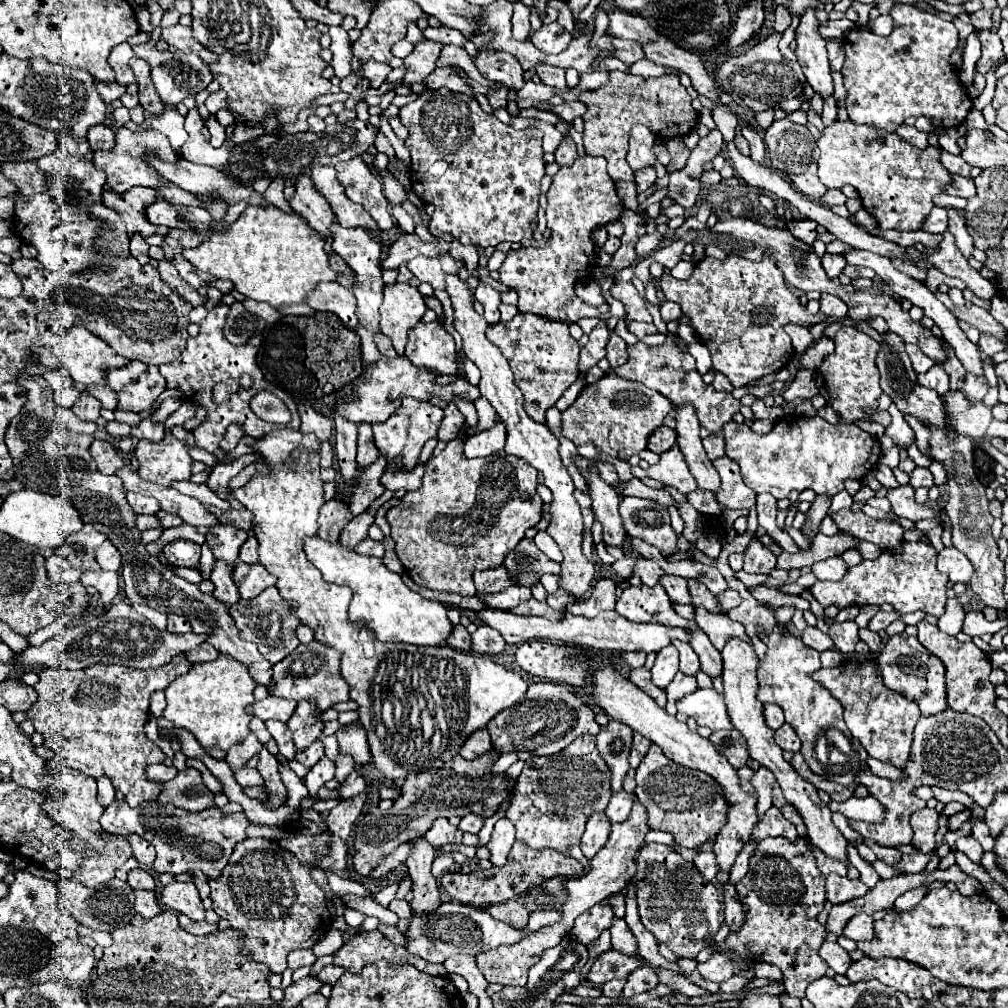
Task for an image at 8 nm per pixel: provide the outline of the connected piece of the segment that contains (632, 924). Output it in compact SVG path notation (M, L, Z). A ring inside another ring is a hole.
M635 885L629 887L629 893L627 893L627 901L625 901L625 903L627 903L625 923L629 925L631 933L633 933L635 939L637 939L637 953L641 953L641 957L643 957L645 961L649 961L649 967L653 967L653 969L669 969L669 971L675 971L675 973L685 975L675 961L667 961L665 957L661 957L657 939L655 939L655 937L643 927L643 923L639 921L637 901L635 901Z

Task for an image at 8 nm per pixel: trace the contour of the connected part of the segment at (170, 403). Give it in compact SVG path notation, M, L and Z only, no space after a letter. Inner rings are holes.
M165 399L165 401L159 405L159 409L153 413L153 419L155 419L155 421L165 421L173 411L179 409L179 405L181 405L181 399Z

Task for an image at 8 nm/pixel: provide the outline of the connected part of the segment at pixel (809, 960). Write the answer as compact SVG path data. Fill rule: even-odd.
M785 837L763 839L757 845L755 855L751 857L749 873L735 887L737 887L737 893L739 893L739 901L745 903L749 911L747 911L743 927L737 933L729 933L721 945L719 943L711 945L713 953L733 951L749 963L777 965L783 973L787 995L803 999L807 985L813 983L815 979L823 977L825 971L827 971L825 961L819 957L819 947L823 945L827 931L817 921L817 915L823 911L823 905L825 905L825 899L827 899L825 897L825 877L815 867L815 857L807 849L807 843L803 839L797 839L795 843L791 843Z

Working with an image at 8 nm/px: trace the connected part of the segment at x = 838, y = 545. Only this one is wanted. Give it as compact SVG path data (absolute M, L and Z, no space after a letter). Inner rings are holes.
M821 533L815 535L815 543L809 549L801 549L795 555L783 551L781 555L777 555L777 569L801 569L805 565L813 565L817 561L829 559L829 557L839 557L849 549L857 549L859 547L859 539L857 537L849 537L843 533L837 533L833 537L825 537Z

